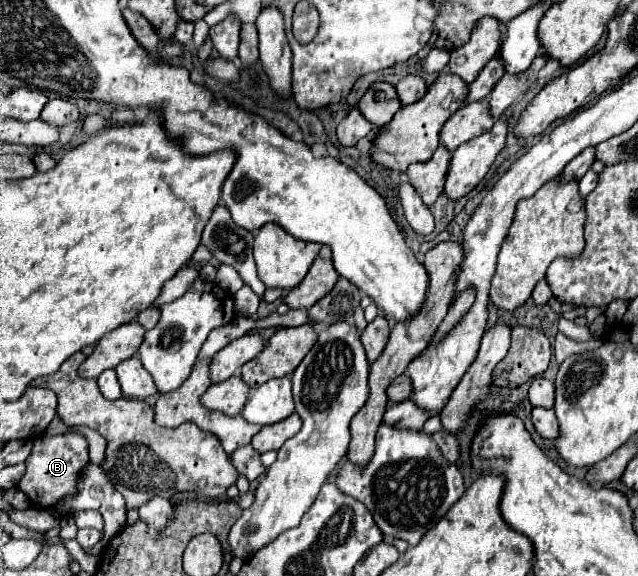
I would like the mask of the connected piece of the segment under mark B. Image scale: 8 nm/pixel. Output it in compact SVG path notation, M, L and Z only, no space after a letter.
M66 433L56 437L38 437L34 441L34 449L26 461L26 473L18 483L18 489L26 493L30 505L38 509L52 509L56 507L66 495L74 495L76 483L84 467L90 463L88 459L88 441L82 433Z

